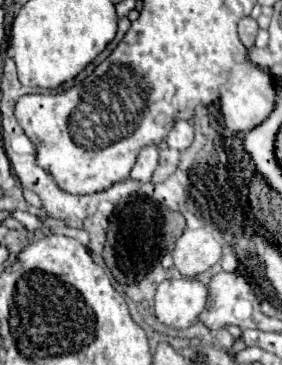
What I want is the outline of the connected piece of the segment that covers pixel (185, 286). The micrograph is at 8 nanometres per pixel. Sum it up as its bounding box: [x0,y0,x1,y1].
[156,278,208,330]

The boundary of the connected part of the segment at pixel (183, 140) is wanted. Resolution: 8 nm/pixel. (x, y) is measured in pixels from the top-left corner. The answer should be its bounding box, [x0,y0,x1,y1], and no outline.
[166,120,194,152]

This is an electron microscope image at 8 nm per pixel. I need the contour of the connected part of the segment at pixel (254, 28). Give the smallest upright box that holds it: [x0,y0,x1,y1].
[238,16,258,48]

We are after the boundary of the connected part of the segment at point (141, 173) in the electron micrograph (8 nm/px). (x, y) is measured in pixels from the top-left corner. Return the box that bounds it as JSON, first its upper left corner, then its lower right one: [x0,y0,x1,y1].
[128,146,158,182]

